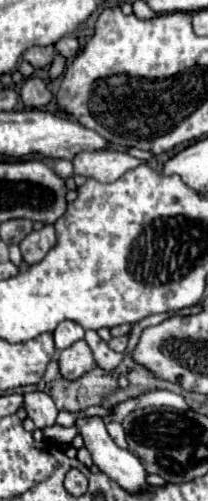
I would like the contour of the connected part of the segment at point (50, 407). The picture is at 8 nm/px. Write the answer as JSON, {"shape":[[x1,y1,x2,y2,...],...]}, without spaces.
{"shape":[[28,392,24,394,24,410,28,414,28,418,36,424,36,428,46,428,46,426,54,426,56,422,56,406,52,402,52,398,44,392]]}

